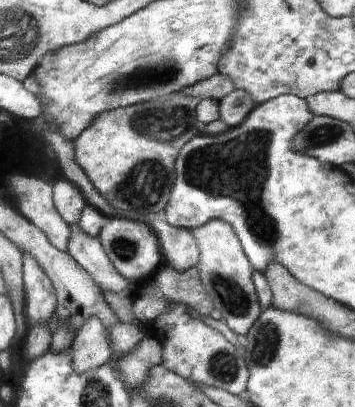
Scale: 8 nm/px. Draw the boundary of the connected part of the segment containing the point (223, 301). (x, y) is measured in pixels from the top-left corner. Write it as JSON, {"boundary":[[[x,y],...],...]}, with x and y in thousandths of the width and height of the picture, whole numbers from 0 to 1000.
{"boundary":[[[597,538],[572,558],[535,563],[561,612],[558,676],[603,759],[625,771],[637,799],[687,830],[741,767],[715,695],[715,661],[685,617],[662,563],[631,538]]]}

